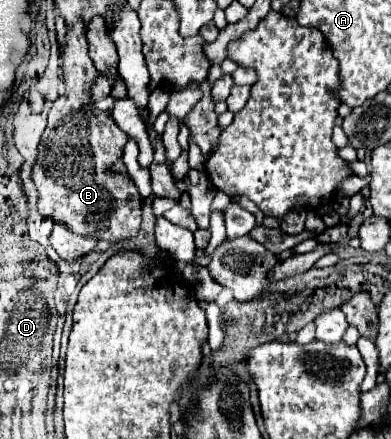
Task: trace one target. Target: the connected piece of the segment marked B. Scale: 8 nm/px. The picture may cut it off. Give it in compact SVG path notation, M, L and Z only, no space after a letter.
M76 23L66 31L62 73L66 93L54 101L48 113L48 127L42 135L38 161L32 171L40 195L38 213L68 223L74 233L84 237L108 239L112 243L136 237L142 223L138 187L126 173L112 171L112 165L124 155L128 135L106 111L96 109L92 95L88 95L88 85L96 81L98 71L88 57L82 23Z

